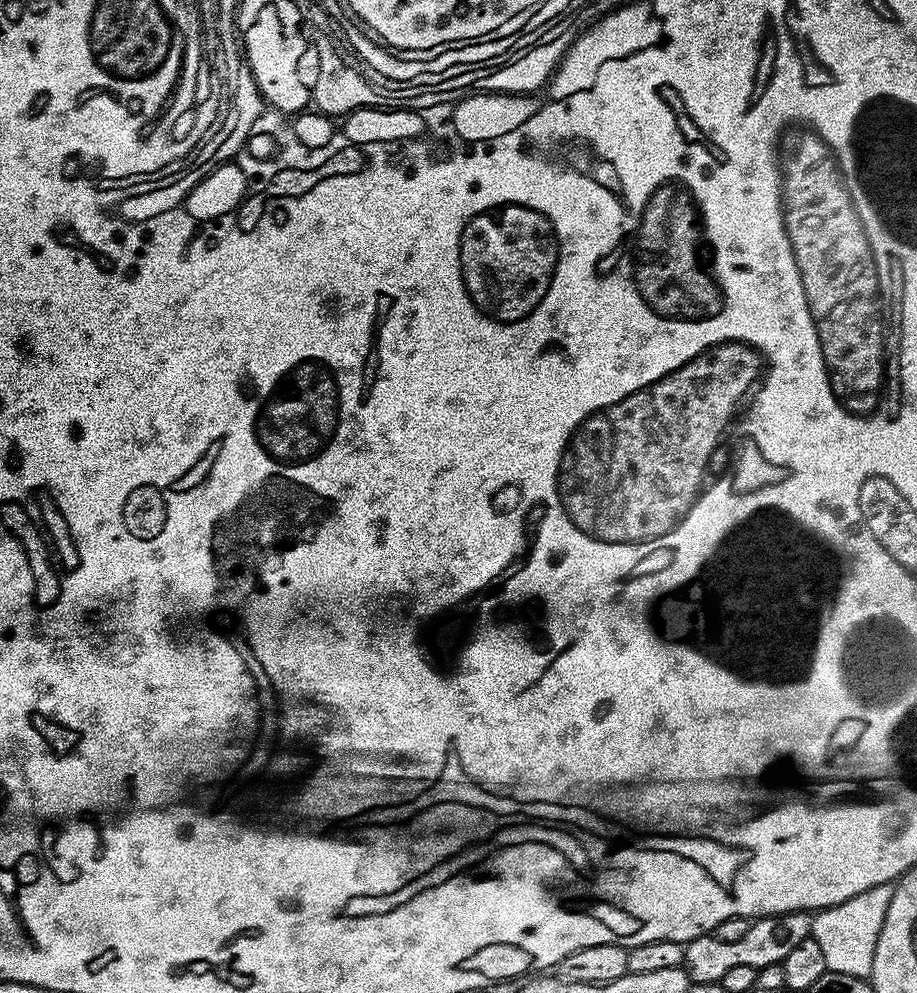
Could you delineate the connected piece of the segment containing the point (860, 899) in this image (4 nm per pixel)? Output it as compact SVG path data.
M879 884L870 890L862 890L862 894L854 894L854 898L835 904L832 908L819 909L812 916L811 937L817 943L818 950L825 959L827 971L871 977L874 966L874 946L878 946L878 934L882 934L882 922L886 922L886 910L890 910L892 889L892 884Z

